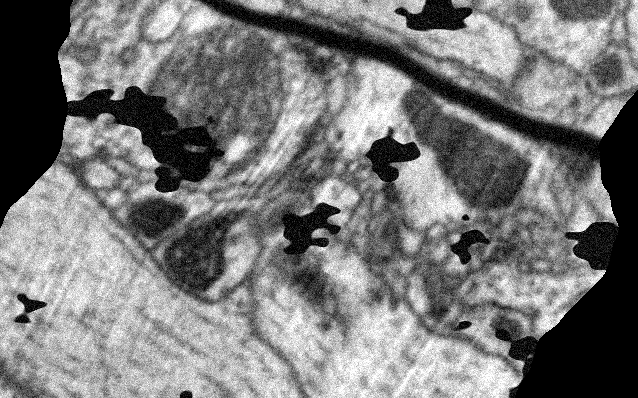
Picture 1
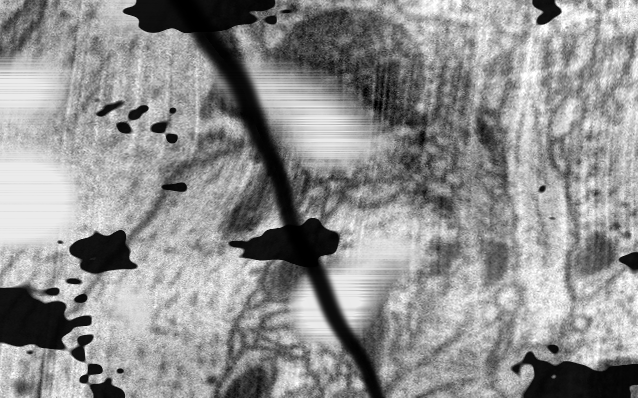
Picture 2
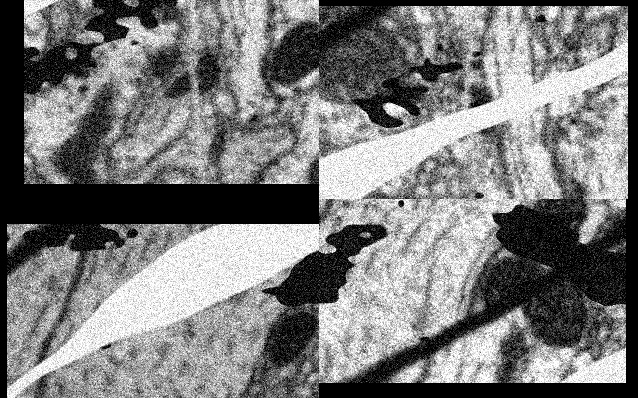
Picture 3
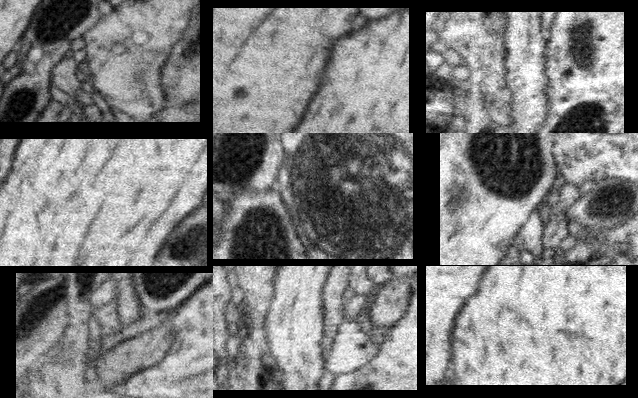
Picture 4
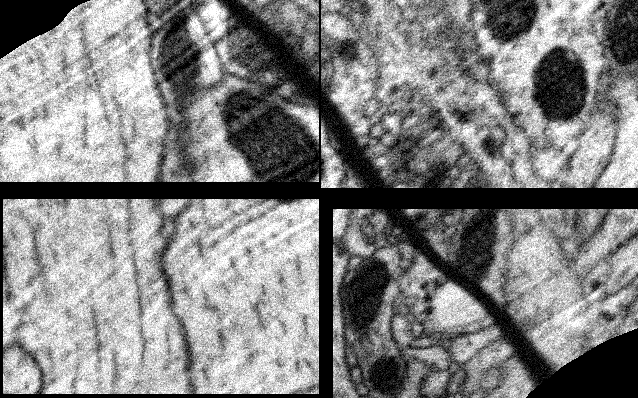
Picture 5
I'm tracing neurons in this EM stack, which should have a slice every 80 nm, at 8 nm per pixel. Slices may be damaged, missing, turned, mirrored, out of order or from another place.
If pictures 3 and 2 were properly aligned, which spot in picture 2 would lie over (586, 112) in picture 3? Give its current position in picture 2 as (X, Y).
(591, 127)

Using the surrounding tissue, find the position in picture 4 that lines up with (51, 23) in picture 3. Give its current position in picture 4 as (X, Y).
(549, 221)

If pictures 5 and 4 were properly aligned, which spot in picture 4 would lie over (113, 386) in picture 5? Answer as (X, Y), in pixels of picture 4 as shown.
(224, 103)

